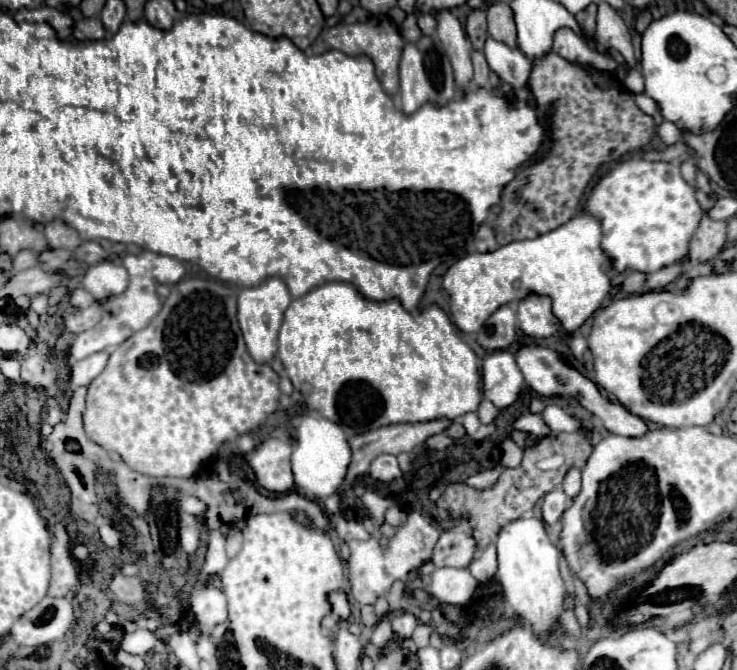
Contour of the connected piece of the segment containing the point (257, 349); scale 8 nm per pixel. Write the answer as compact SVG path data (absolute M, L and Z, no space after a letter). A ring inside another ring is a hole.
M271 277L271 279L263 281L261 285L247 287L239 293L237 319L239 319L243 339L247 343L247 351L251 353L255 363L263 365L263 363L273 361L273 357L277 353L277 333L279 333L279 327L283 323L283 313L287 310L289 303L291 303L291 293L279 277Z

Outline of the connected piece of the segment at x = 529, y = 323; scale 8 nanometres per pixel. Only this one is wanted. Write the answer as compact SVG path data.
M529 295L519 301L517 321L519 329L533 339L551 337L559 329L559 321L551 313L551 299L539 295Z

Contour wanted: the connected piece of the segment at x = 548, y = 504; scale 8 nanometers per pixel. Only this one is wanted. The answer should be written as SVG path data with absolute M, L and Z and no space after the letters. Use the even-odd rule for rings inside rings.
M553 489L551 493L547 493L545 497L543 497L543 503L541 503L541 515L543 515L543 521L545 521L545 525L555 525L557 521L559 521L559 517L561 517L561 513L563 513L563 509L567 507L567 503L569 503L569 499L567 499L567 495L563 493L563 489Z

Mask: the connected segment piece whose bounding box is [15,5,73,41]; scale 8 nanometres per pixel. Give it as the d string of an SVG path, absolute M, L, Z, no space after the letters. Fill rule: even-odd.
M37 7L37 9L21 9L15 13L17 21L27 21L27 23L49 23L61 41L69 39L73 33L73 17L55 9L55 7Z

